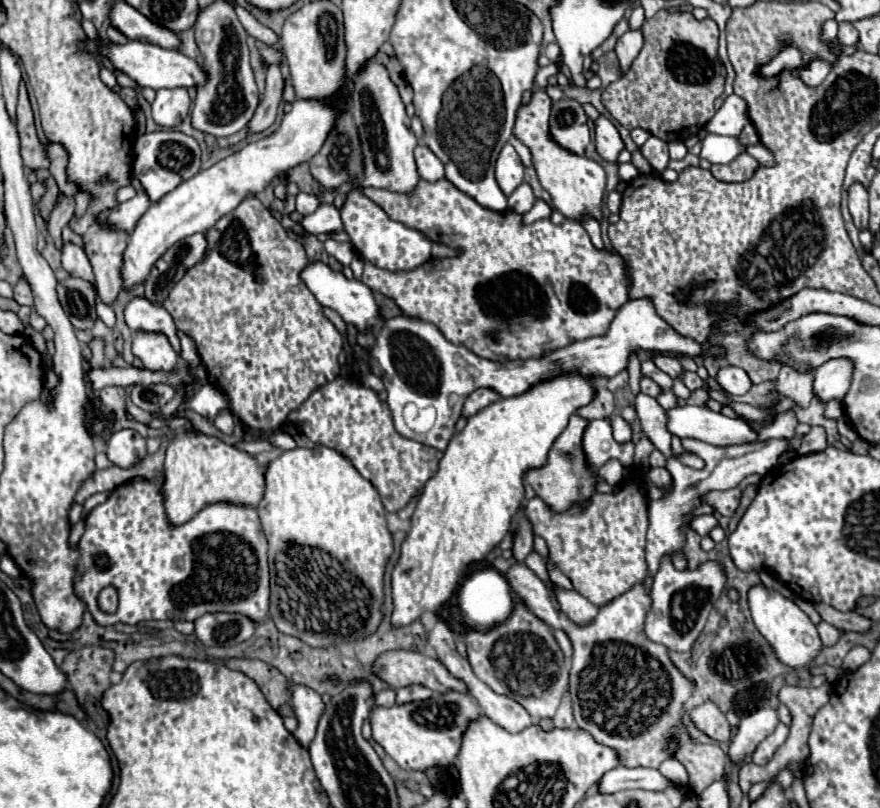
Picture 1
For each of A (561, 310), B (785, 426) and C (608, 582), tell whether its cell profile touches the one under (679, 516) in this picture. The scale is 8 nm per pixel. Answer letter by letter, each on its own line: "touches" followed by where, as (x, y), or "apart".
A: apart
B: touches (775, 437)
C: touches (645, 541)

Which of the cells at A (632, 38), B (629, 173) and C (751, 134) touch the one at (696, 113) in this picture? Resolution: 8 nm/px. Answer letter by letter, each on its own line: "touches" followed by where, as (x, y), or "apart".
A: touches (639, 51)
B: apart
C: apart

